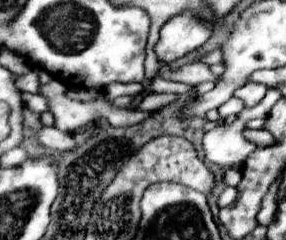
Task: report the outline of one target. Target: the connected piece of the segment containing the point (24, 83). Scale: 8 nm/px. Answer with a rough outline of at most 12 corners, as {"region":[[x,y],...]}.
{"region":[[36,71],[16,77],[20,91],[38,93],[40,81]]}

